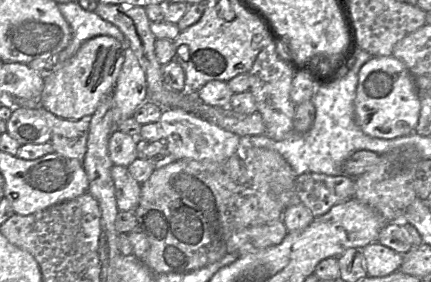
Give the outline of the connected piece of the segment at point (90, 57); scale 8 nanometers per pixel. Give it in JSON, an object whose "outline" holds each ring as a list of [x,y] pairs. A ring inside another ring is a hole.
{"outline":[[[96,36],[85,41],[75,55],[65,63],[58,63],[55,70],[44,78],[39,105],[67,120],[92,116],[103,97],[112,94],[124,62],[126,48],[125,40],[112,36]]]}

